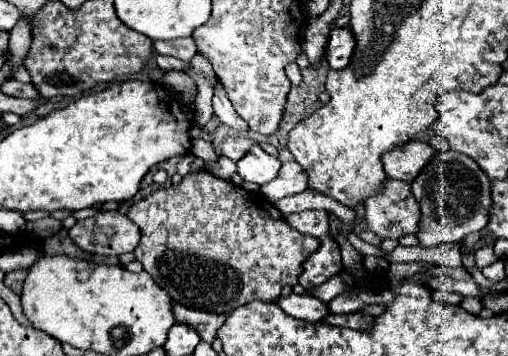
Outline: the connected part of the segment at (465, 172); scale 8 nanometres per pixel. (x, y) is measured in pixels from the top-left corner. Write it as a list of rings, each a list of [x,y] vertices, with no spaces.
[[[449,150],[435,154],[435,158],[413,180],[413,194],[421,206],[419,244],[433,248],[445,242],[459,242],[471,232],[479,232],[489,220],[487,210],[491,206],[491,182],[473,158]]]

